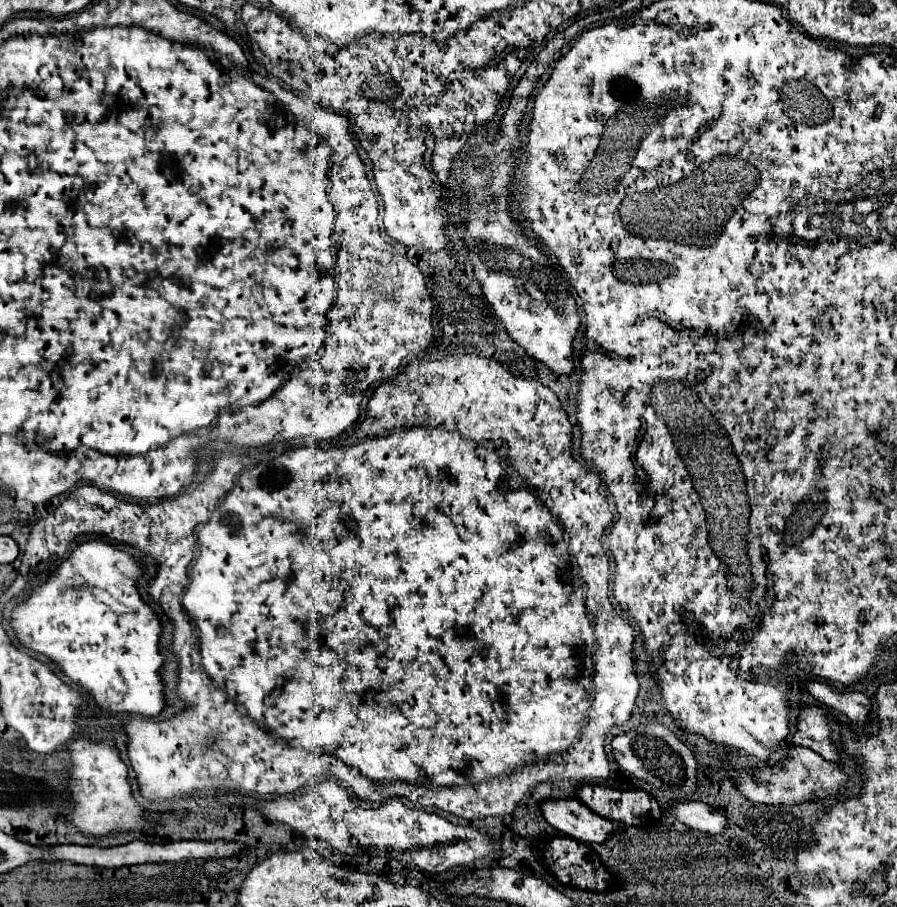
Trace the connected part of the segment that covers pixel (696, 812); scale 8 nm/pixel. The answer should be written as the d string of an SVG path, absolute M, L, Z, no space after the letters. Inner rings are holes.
M678 802L672 806L672 812L682 824L700 832L720 834L728 826L726 816L704 802Z

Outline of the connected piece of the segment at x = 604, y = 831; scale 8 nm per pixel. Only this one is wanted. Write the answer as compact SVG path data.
M578 798L546 800L540 808L548 824L578 842L602 844L614 834L614 824L592 812Z

